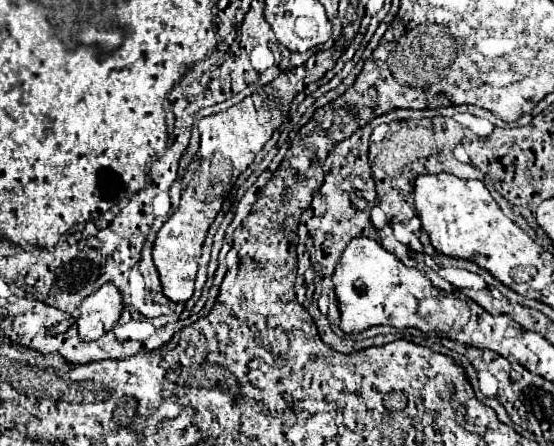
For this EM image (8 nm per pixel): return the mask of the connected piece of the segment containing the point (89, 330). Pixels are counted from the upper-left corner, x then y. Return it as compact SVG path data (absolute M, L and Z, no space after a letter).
M104 284L100 290L82 300L76 316L78 336L84 342L98 340L104 332L116 326L122 308L122 296L118 288L114 284Z

